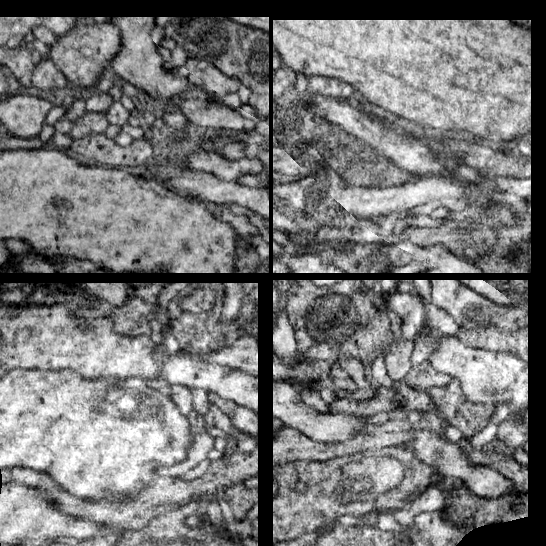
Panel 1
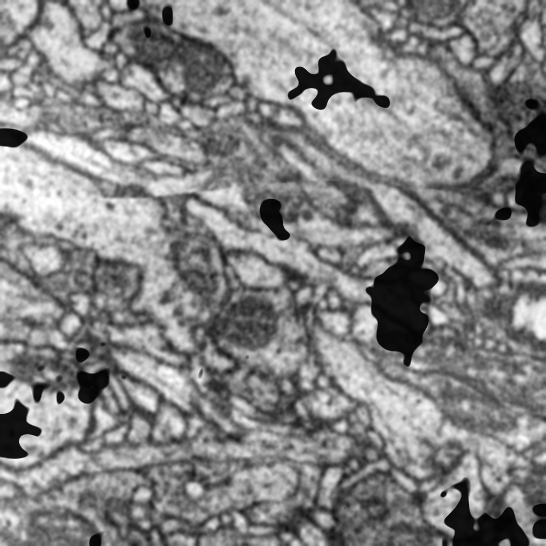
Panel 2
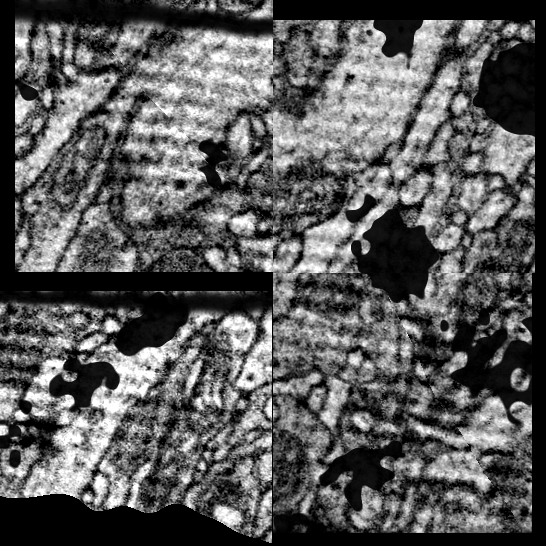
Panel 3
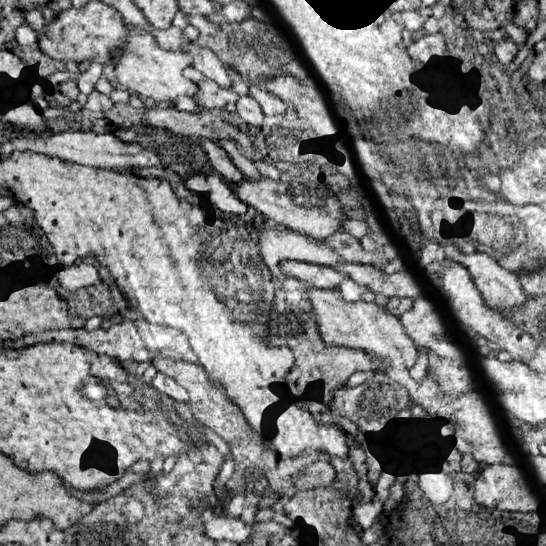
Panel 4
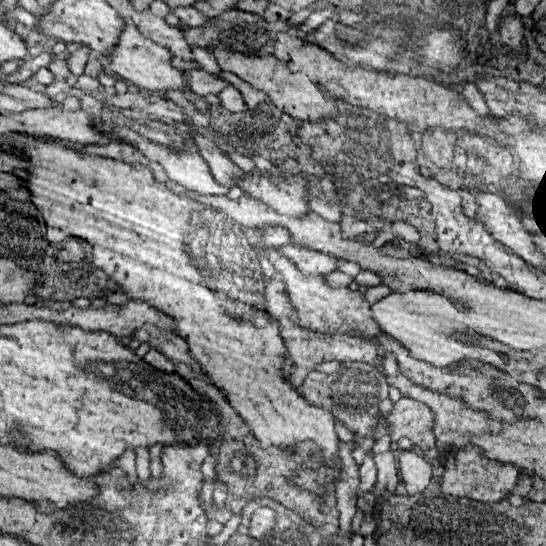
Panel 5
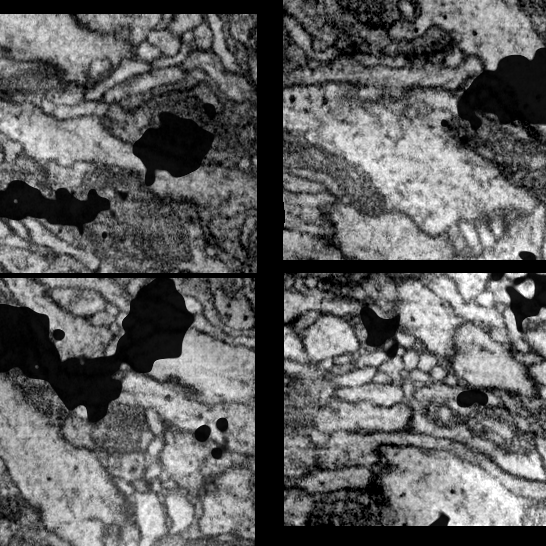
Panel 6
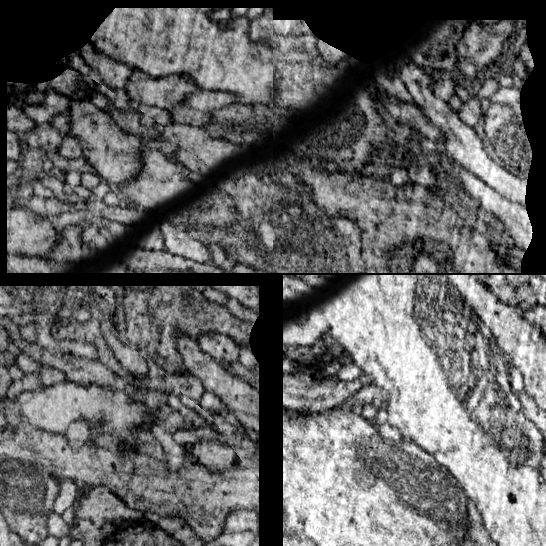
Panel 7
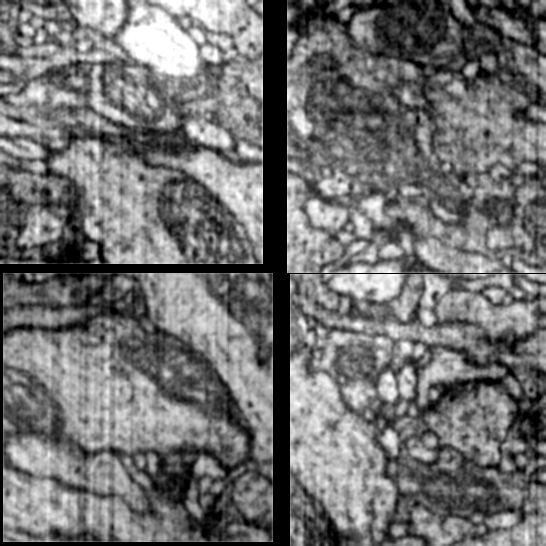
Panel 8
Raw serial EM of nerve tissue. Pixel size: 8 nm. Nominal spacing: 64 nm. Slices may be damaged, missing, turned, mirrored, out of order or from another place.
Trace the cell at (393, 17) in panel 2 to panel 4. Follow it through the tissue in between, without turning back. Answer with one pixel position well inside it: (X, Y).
(413, 20)

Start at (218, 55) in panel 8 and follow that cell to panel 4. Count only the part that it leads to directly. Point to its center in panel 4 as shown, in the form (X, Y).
(248, 110)

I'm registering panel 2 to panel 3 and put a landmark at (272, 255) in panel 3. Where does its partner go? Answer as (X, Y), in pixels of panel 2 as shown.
(488, 16)

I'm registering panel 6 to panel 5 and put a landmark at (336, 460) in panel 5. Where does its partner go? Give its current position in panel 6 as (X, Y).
(100, 501)

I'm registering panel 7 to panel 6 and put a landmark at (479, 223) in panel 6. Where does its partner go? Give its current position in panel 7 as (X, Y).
(369, 542)

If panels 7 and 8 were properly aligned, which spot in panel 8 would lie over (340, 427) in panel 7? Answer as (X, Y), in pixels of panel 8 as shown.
(97, 323)

